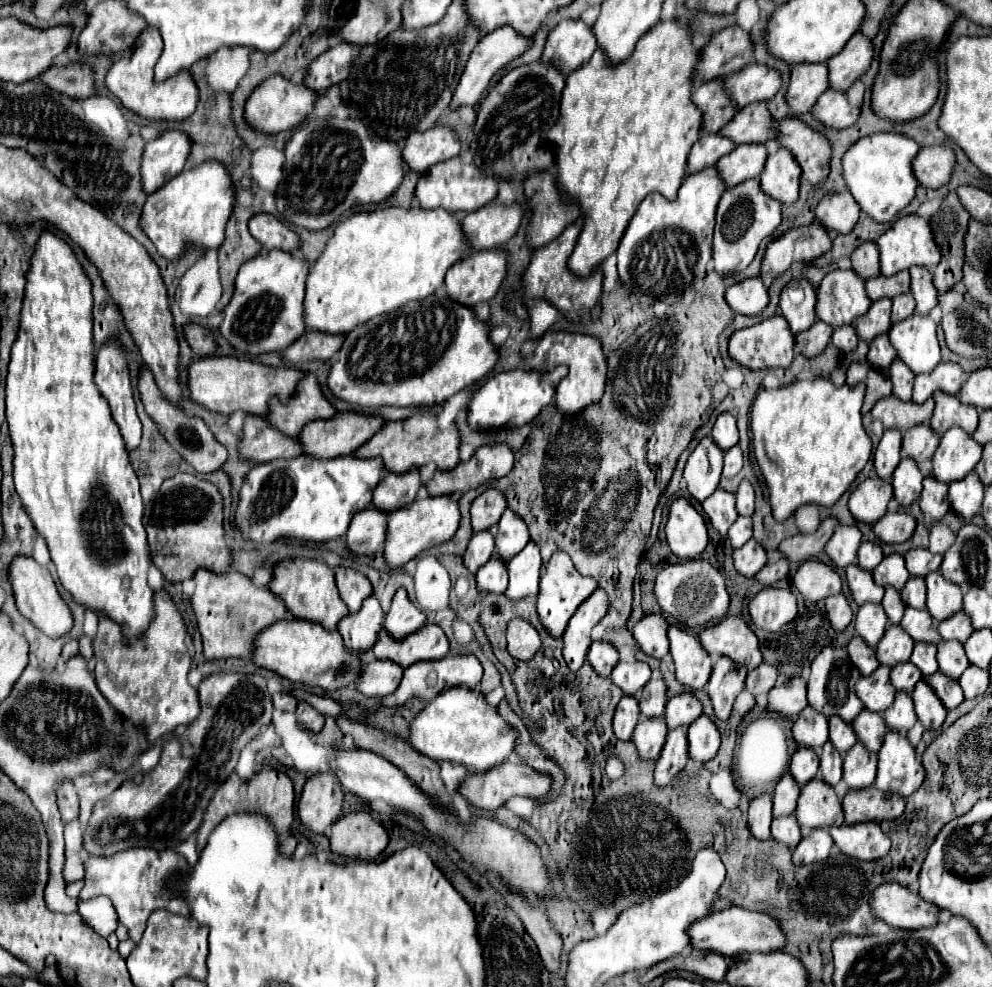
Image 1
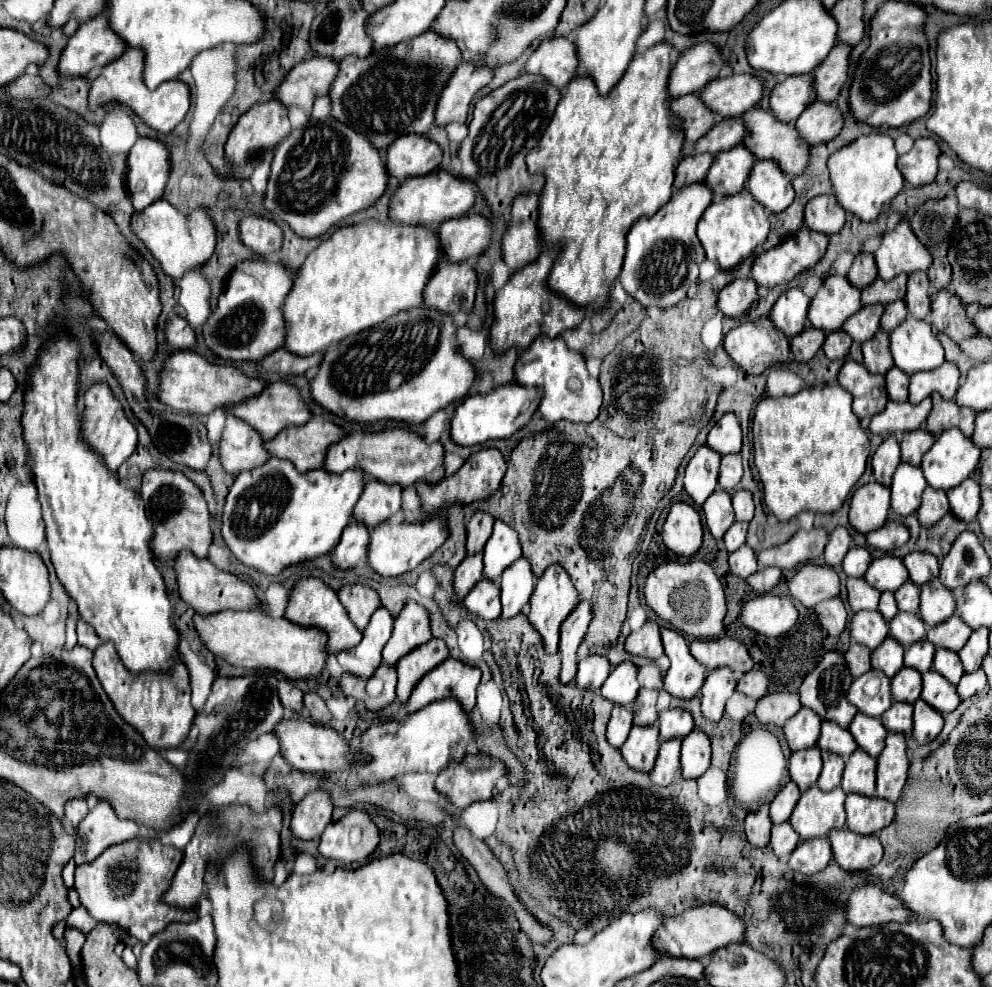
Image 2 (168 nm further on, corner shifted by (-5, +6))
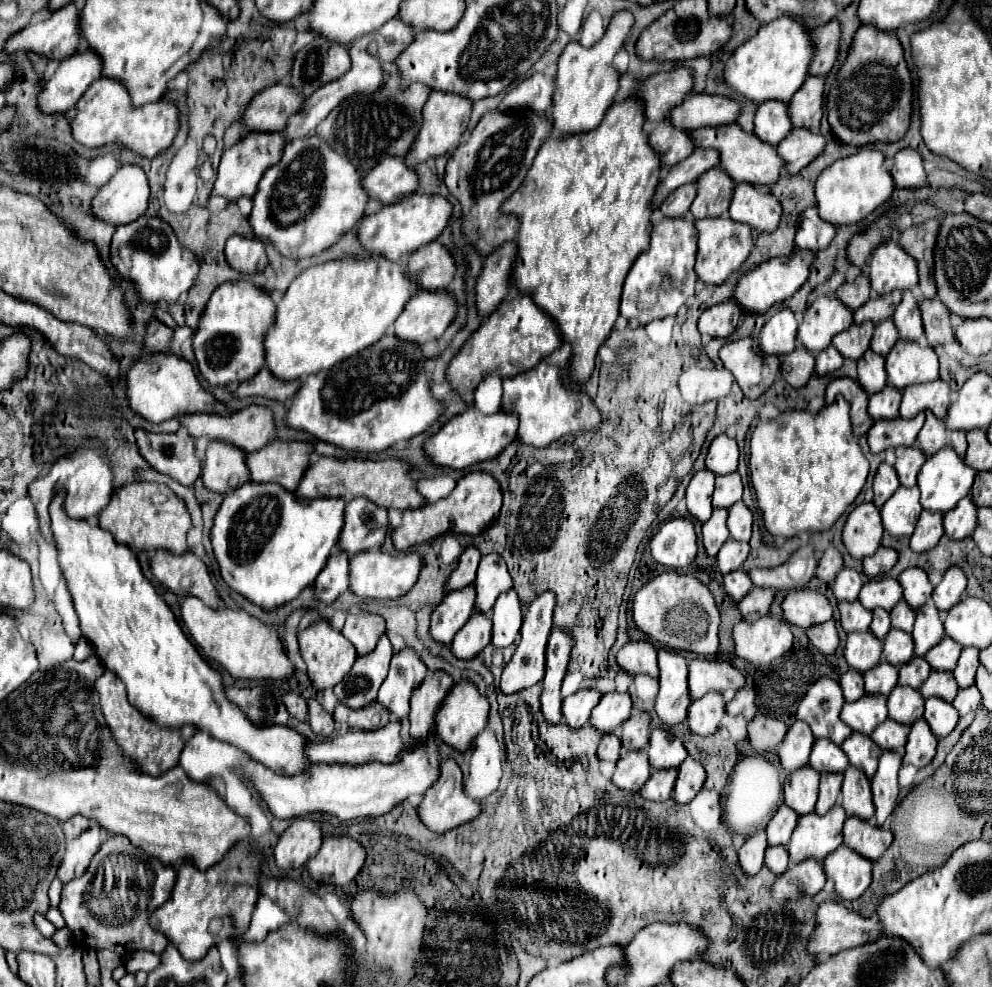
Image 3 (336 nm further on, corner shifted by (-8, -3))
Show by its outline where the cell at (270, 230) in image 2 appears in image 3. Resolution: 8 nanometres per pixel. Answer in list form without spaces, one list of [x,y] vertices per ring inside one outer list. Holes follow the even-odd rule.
[[[233,235],[225,243],[225,259],[241,273],[261,273],[267,267],[265,243]]]

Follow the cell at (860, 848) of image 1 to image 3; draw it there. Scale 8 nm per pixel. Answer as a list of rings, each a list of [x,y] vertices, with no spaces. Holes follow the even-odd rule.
[[[841,845],[837,853],[831,853],[823,861],[825,875],[833,879],[835,893],[843,901],[853,901],[861,897],[861,893],[871,883],[871,867],[871,861],[865,861],[865,857],[853,853],[845,845]]]

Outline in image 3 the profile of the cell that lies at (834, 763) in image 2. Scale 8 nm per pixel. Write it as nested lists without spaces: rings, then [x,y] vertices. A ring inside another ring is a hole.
[[[823,773],[821,785],[819,785],[819,799],[815,805],[817,815],[825,815],[837,801],[837,795],[841,793],[841,781],[843,773]]]

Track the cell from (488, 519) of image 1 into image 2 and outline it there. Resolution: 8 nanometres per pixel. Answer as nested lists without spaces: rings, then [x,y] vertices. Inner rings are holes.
[[[478,510],[472,516],[472,520],[468,522],[468,540],[466,540],[468,554],[480,552],[484,548],[484,544],[488,542],[490,534],[492,534],[492,526],[494,526],[494,516],[492,514]]]

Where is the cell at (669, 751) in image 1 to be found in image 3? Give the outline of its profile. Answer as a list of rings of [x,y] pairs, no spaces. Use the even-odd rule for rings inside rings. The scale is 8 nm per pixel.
[[[663,769],[663,771],[651,771],[649,781],[641,787],[641,797],[647,801],[667,801],[673,793],[677,771],[675,769]]]

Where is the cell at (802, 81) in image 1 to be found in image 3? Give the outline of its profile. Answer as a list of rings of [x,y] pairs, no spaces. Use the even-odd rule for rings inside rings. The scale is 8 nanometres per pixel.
[[[765,101],[765,105],[757,107],[753,133],[761,141],[777,145],[777,141],[785,139],[789,131],[789,117],[785,117],[785,105],[781,105],[781,101]]]

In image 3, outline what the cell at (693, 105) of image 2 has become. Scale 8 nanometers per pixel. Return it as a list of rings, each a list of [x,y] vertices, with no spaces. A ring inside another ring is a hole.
[[[661,121],[659,127],[649,135],[649,145],[653,151],[659,153],[661,169],[673,167],[675,163],[689,157],[693,151],[693,143],[689,141],[689,135],[681,129],[673,129],[669,121]]]

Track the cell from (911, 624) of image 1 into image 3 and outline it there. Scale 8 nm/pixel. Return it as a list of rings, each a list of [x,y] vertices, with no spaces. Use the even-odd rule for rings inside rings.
[[[891,629],[883,641],[883,661],[901,667],[905,661],[913,657],[913,639],[909,633],[901,633],[899,629]]]

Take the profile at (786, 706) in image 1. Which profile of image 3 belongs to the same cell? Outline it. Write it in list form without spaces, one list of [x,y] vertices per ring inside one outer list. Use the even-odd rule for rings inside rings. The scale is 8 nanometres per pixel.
[[[757,713],[755,719],[749,723],[747,731],[749,731],[749,743],[757,753],[771,753],[785,739],[787,725],[779,719]]]

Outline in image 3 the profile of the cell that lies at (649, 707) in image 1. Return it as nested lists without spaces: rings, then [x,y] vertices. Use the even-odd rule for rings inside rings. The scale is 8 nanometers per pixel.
[[[637,713],[623,723],[619,739],[623,739],[623,747],[627,751],[637,751],[637,749],[645,749],[649,745],[649,733],[651,733],[649,715]]]

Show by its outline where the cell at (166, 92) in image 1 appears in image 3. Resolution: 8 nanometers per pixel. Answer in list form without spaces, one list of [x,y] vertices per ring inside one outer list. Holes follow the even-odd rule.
[[[101,77],[79,99],[77,113],[71,119],[71,135],[77,143],[89,149],[117,143],[119,147],[125,147],[141,157],[153,159],[171,145],[179,129],[177,117],[179,117],[177,107],[167,101],[157,101],[143,105],[141,109],[133,109],[133,105],[129,105],[127,89],[121,89],[121,85],[117,85],[117,81],[113,79]]]

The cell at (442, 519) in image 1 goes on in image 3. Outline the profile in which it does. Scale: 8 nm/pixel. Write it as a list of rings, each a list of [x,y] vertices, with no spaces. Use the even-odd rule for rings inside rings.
[[[371,549],[369,553],[359,553],[357,557],[349,557],[349,591],[357,597],[369,599],[395,599],[403,597],[417,581],[421,571],[421,557],[415,551],[385,555],[379,549]]]

